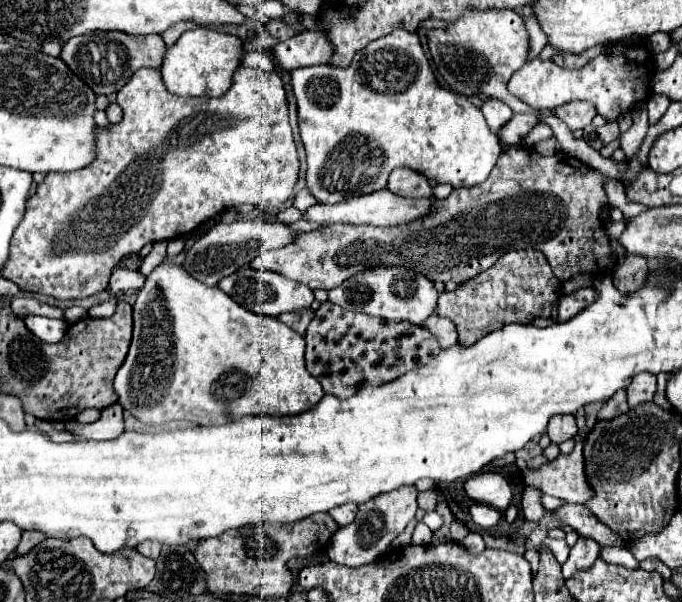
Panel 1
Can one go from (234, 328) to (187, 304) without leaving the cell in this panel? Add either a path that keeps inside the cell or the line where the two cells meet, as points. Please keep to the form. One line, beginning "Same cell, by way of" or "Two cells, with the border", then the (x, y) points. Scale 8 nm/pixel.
Same cell, by way of (229, 325)

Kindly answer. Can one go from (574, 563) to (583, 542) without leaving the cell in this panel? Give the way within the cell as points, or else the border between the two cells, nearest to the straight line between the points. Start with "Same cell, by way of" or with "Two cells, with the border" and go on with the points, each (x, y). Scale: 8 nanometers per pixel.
Same cell, by way of (579, 552)

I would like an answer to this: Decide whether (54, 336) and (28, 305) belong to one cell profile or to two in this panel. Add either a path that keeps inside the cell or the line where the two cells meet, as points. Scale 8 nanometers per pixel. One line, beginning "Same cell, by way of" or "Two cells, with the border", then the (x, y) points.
Two cells, with the border (24, 320), (26, 317), (28, 317), (28, 315), (41, 315), (64, 320)

